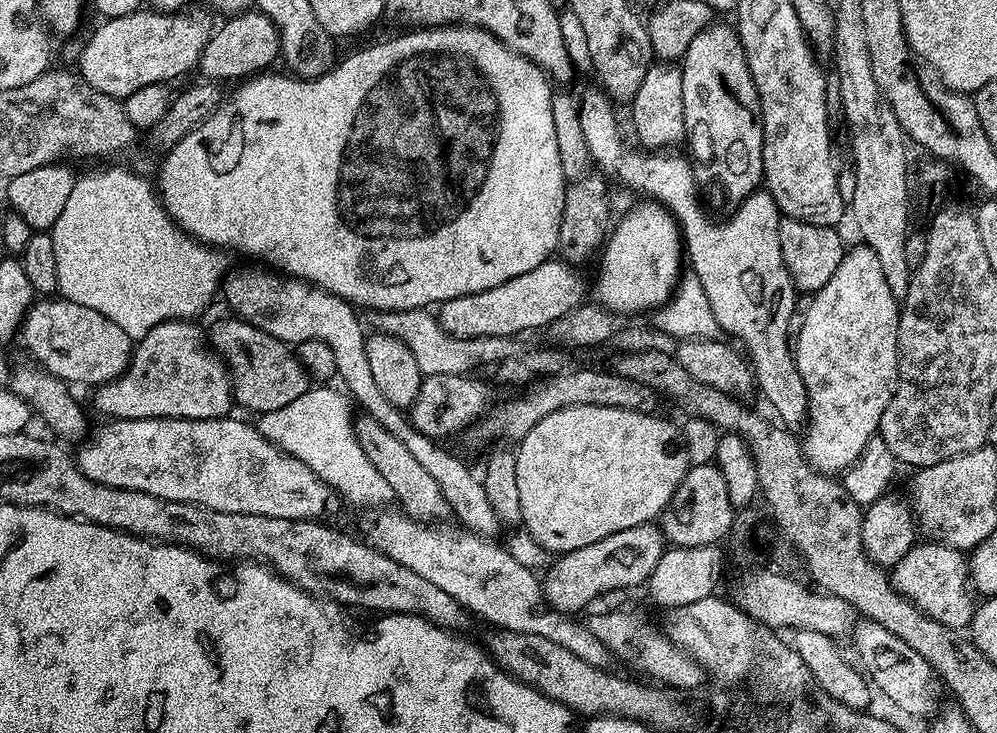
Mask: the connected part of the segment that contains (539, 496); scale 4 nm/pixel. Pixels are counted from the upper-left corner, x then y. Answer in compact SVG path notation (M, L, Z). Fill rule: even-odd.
M570 406L562 410L554 410L554 414L546 414L530 434L526 434L518 442L515 449L518 466L518 495L522 498L522 524L528 535L537 541L548 554L563 554L570 550L578 550L582 546L590 546L590 542L598 542L610 534L618 534L622 530L630 530L630 526L653 523L663 516L664 508L676 496L678 486L690 467L688 451L684 449L684 438L679 427L676 428L660 414L647 412L638 414L634 410L618 410L614 406Z

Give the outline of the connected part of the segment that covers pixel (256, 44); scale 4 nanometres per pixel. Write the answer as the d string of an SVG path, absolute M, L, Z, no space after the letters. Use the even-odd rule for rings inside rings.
M249 10L238 16L229 16L223 21L224 25L217 27L206 42L200 55L198 72L208 82L225 82L224 80L243 81L257 74L263 73L280 56L280 35L266 18L266 14Z

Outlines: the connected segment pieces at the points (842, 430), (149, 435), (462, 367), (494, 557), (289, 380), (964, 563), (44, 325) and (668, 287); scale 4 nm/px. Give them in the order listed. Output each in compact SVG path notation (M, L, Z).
M863 242L857 245L845 251L838 270L834 270L834 278L813 295L813 306L803 313L800 333L794 336L796 369L802 374L808 395L808 433L802 436L803 450L812 467L827 474L840 474L851 467L863 454L866 444L879 433L880 419L886 406L890 406L900 376L900 304L890 294L890 286L886 286L878 254Z
M221 418L219 420L117 420L113 419L105 428L100 428L79 445L80 453L75 453L76 465L90 478L99 484L114 486L122 490L138 490L142 494L154 494L154 498L166 498L170 502L186 502L197 504L199 508L218 510L226 514L258 514L266 518L290 518L291 520L320 520L327 508L332 508L338 503L337 497L306 462L294 458L290 453L283 452L276 444L271 444L255 423L247 424L244 420L232 420L233 418Z
M375 308L361 309L357 313L358 322L365 330L381 331L398 338L418 364L421 375L432 375L434 373L458 373L467 375L474 369L486 364L500 364L496 378L502 384L527 385L531 378L547 378L560 375L564 370L562 365L563 351L558 348L544 350L536 346L529 346L523 337L513 336L483 336L482 338L462 339L450 335L435 315L427 309L408 311L378 311Z
M384 506L368 520L367 543L376 548L382 554L394 558L394 562L402 562L409 570L414 570L414 574L422 574L434 586L446 590L450 598L454 598L462 607L467 608L473 617L481 616L484 620L492 623L493 629L505 628L511 632L521 632L522 634L542 634L542 638L550 638L550 642L558 642L558 646L566 646L570 654L578 654L582 662L590 662L590 666L607 669L613 663L613 656L594 634L590 634L587 623L578 621L567 612L555 612L545 603L541 581L537 573L531 568L522 566L517 559L512 558L507 547L500 548L495 539L484 539L473 532L456 526L453 532L448 526L437 526L432 522L414 520L407 512L396 506Z
M231 319L218 321L212 329L209 327L206 339L232 377L235 403L255 414L263 414L270 410L282 410L282 406L290 406L294 398L302 398L310 387L310 377L308 369L300 363L299 355L289 345L266 334L266 330L247 320Z
M917 542L912 545L906 558L891 568L892 587L898 594L914 602L918 610L934 618L934 622L964 630L971 625L974 611L974 592L970 587L968 562L969 557L959 548L935 542Z
M40 298L24 315L22 337L33 361L51 376L57 376L69 386L75 384L108 384L119 378L132 360L134 341L90 306L78 306L63 298Z
M647 198L641 199L641 204L633 206L631 212L625 214L620 221L615 221L610 235L602 248L600 260L600 277L596 280L595 303L605 307L610 312L648 312L660 308L671 299L677 284L682 277L682 237L680 225L668 209Z

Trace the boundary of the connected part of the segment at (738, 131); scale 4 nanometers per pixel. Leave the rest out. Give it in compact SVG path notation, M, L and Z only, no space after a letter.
M714 22L690 42L682 61L682 106L687 155L699 195L713 213L731 214L764 179L760 99L746 66L742 42L731 23Z

